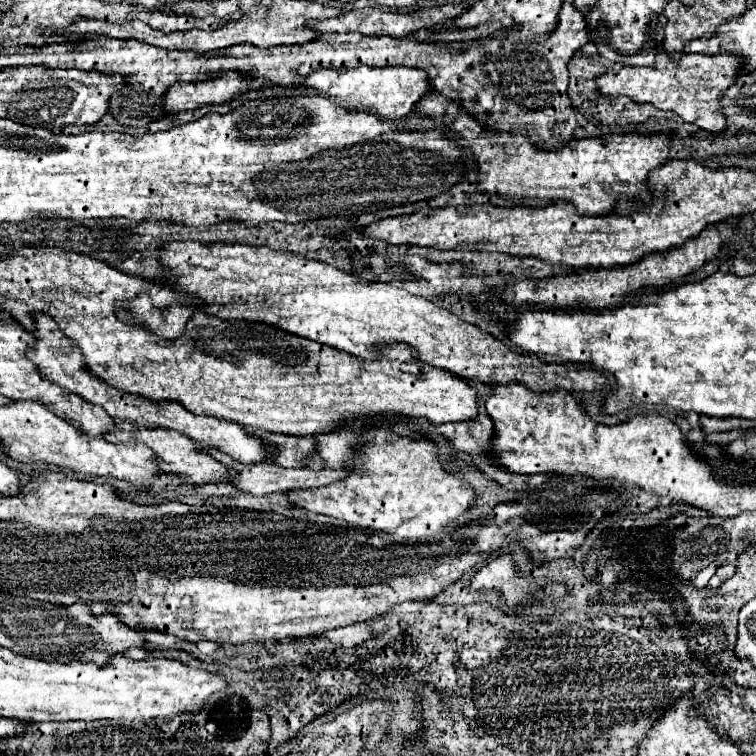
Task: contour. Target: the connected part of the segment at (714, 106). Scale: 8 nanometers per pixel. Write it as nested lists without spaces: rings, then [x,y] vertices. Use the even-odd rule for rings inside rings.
[[[665,51],[657,54],[653,66],[623,66],[617,74],[597,78],[597,88],[605,96],[629,96],[635,102],[651,102],[659,110],[671,110],[685,122],[693,122],[707,132],[723,132],[727,118],[721,110],[723,92],[735,84],[745,58],[739,54],[679,54],[671,58]]]

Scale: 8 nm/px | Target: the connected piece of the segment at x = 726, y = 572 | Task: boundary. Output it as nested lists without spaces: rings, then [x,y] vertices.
[[[725,564],[723,568],[717,568],[717,572],[713,574],[713,578],[709,580],[707,588],[717,588],[721,586],[725,580],[729,580],[735,574],[735,564]]]

